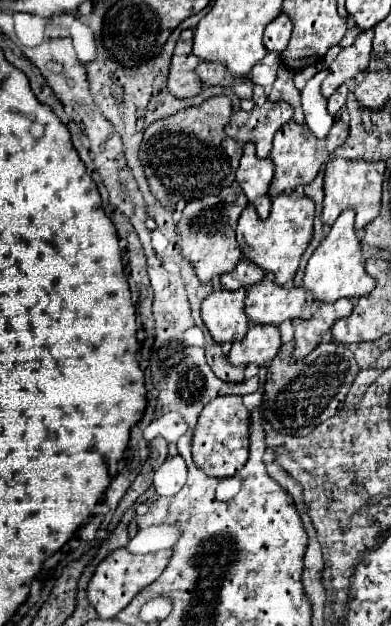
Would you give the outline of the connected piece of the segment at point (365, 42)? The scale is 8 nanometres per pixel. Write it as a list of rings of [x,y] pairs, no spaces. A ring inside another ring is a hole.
[[[363,30],[353,46],[347,46],[337,54],[337,58],[331,62],[327,70],[327,78],[321,84],[321,94],[325,98],[329,98],[341,84],[355,78],[359,72],[363,72],[369,66],[373,54],[371,40],[373,40],[373,30]]]

